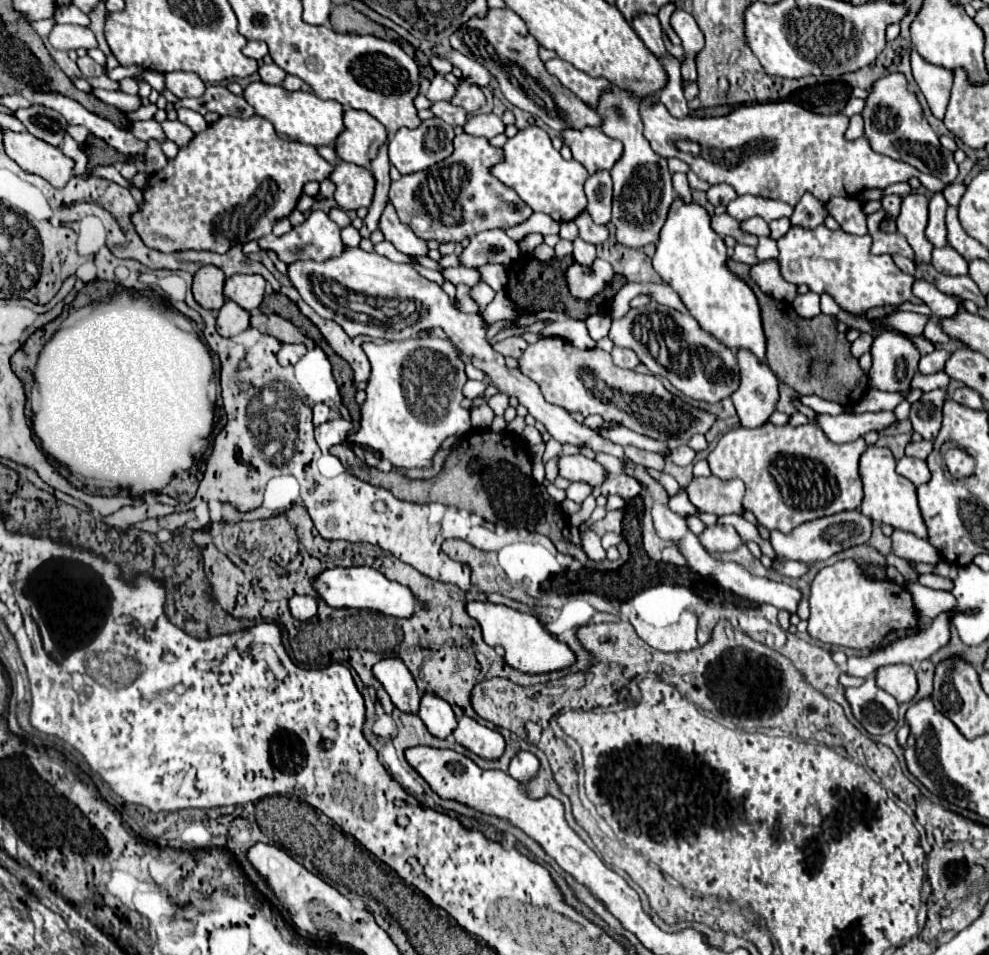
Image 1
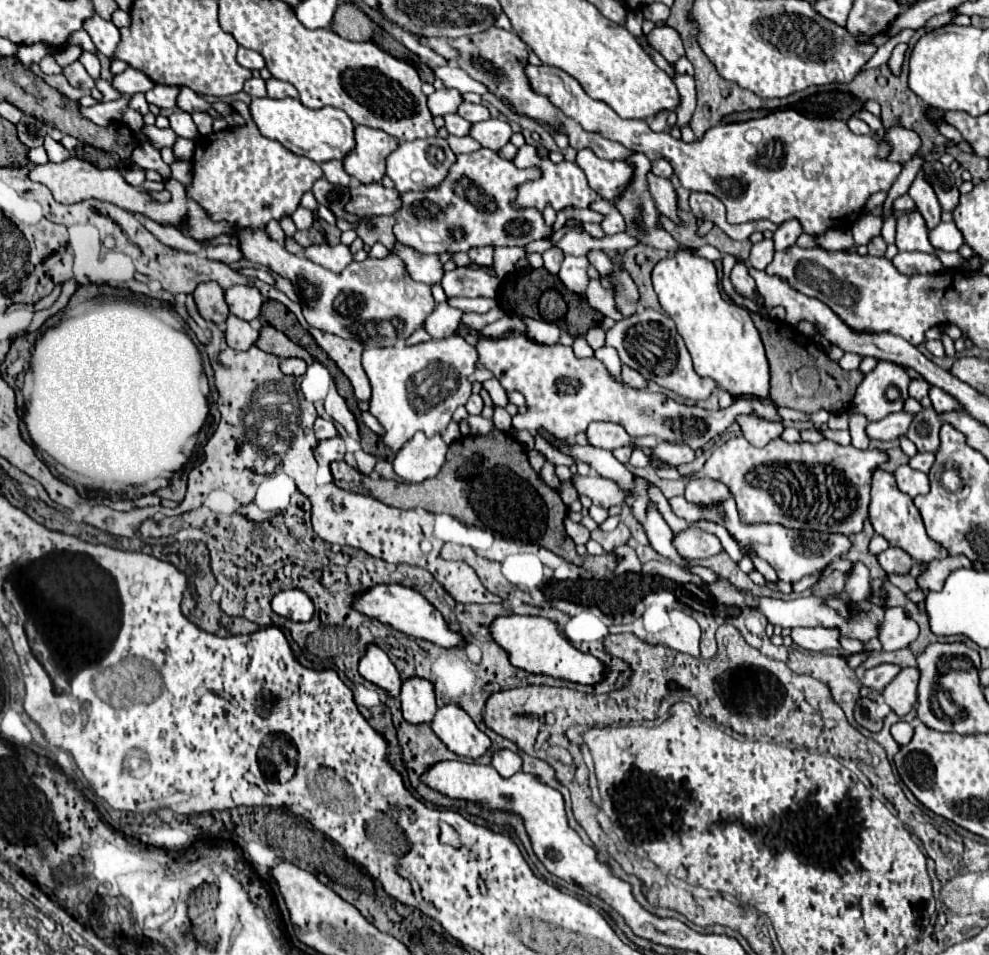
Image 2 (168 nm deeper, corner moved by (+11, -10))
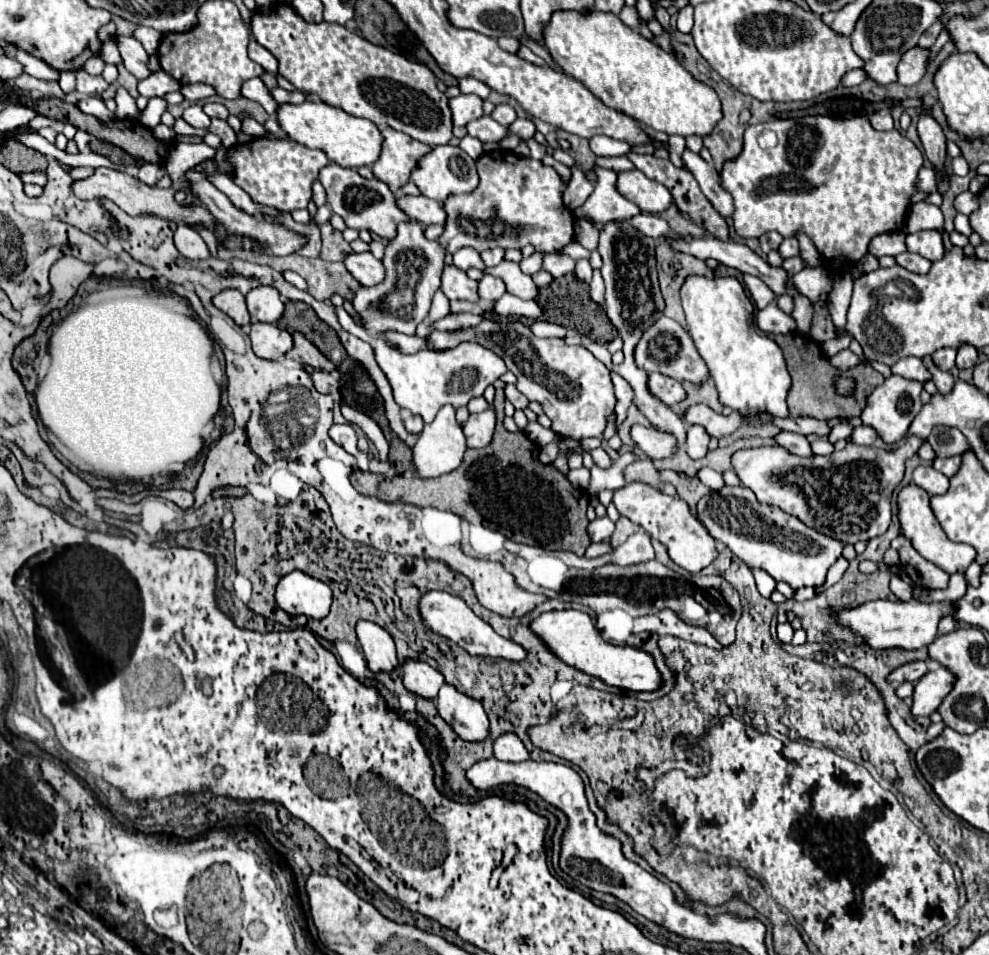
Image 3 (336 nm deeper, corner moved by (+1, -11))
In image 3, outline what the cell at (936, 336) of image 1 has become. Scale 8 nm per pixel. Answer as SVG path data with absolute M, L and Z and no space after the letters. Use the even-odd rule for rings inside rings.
M939 349L933 353L933 361L943 371L955 371L955 353L957 353L957 349Z

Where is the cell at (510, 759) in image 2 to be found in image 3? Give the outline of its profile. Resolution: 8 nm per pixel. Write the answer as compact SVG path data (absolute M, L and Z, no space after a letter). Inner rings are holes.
M503 733L493 741L493 749L495 749L495 757L501 761L527 761L529 753L523 745L523 741L515 735L515 733Z

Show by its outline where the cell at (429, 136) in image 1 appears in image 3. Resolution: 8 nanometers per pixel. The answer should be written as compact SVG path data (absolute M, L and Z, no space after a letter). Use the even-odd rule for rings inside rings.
M439 145L433 147L433 151L419 161L419 167L411 173L411 181L421 189L425 197L445 201L449 195L463 195L475 191L475 187L479 185L479 175L475 161L465 151L451 145Z

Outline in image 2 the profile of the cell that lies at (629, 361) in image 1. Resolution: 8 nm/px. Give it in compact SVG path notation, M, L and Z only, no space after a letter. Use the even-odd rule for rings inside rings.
M625 364L621 366L621 378L623 378L623 384L627 384L631 388L645 388L645 378L637 370L633 370Z

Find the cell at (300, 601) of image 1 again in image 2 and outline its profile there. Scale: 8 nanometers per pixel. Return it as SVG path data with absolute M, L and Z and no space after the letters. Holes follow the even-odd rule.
M283 590L271 600L273 612L293 622L309 622L313 618L313 602L301 590Z

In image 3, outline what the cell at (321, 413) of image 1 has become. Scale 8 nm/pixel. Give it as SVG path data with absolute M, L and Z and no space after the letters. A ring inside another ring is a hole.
M333 425L331 429L329 429L329 435L331 435L331 439L337 443L337 445L341 445L347 453L351 453L351 455L355 455L357 453L357 433L355 433L355 429L351 427L351 425Z

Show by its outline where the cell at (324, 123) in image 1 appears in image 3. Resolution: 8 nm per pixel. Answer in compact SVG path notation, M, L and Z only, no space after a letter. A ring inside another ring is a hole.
M321 99L303 101L301 105L281 105L277 109L277 119L281 129L289 135L289 139L305 147L323 151L331 163L337 163L341 167L371 167L375 159L379 159L379 151L383 147L383 135L375 123L371 123L369 119L349 115L341 107L331 107Z

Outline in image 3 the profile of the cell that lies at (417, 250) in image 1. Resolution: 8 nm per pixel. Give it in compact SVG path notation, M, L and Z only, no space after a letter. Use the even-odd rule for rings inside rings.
M445 265L441 281L443 281L441 289L449 299L465 299L465 301L471 301L471 303L479 301L477 281L469 279L465 275L465 271L461 271L453 265Z

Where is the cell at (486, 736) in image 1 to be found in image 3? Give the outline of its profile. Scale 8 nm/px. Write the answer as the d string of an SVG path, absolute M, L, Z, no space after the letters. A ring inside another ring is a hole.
M443 683L437 695L439 715L455 729L465 741L485 741L489 735L489 721L483 705L457 691L457 687Z

